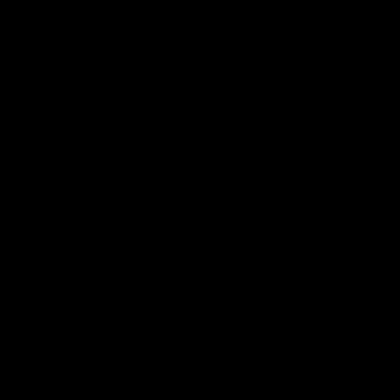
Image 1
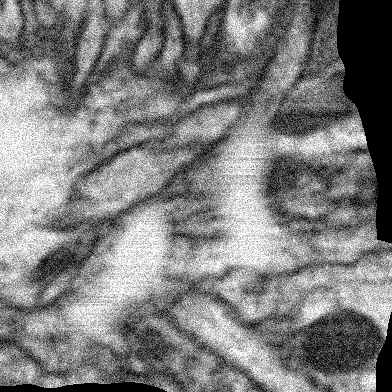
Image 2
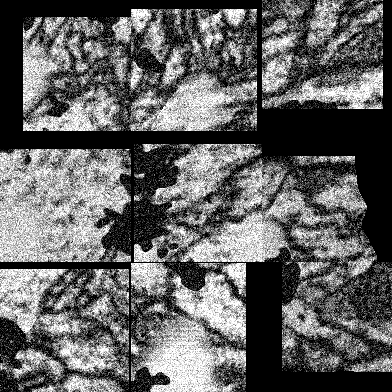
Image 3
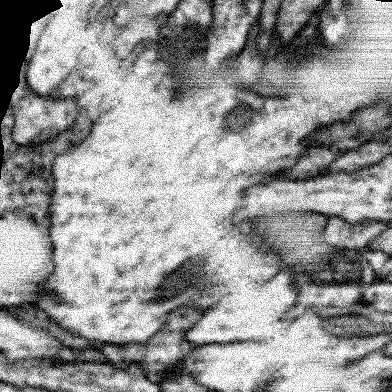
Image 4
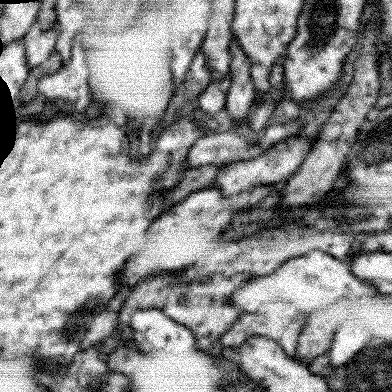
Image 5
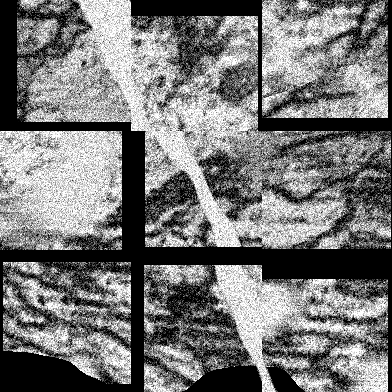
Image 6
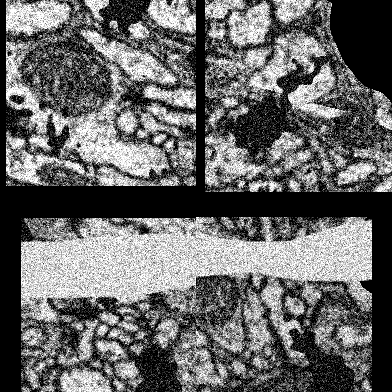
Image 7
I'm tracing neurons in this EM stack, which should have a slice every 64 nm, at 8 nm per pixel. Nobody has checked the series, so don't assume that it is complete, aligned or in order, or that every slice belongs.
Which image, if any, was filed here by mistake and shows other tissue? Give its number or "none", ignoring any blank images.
7

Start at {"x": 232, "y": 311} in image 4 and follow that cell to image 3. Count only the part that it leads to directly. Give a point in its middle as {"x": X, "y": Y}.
{"x": 226, "y": 252}

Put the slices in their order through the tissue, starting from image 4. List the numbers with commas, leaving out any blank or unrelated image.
4, 6, 3, 2, 5

